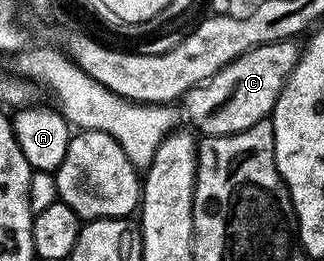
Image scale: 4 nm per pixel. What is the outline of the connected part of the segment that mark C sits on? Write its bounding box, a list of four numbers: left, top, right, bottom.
[180,39,299,136]

